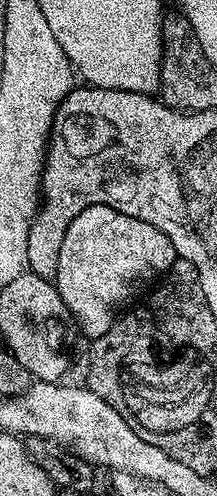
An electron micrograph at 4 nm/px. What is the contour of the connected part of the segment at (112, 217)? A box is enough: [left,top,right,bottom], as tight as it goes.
[53,205,175,339]

